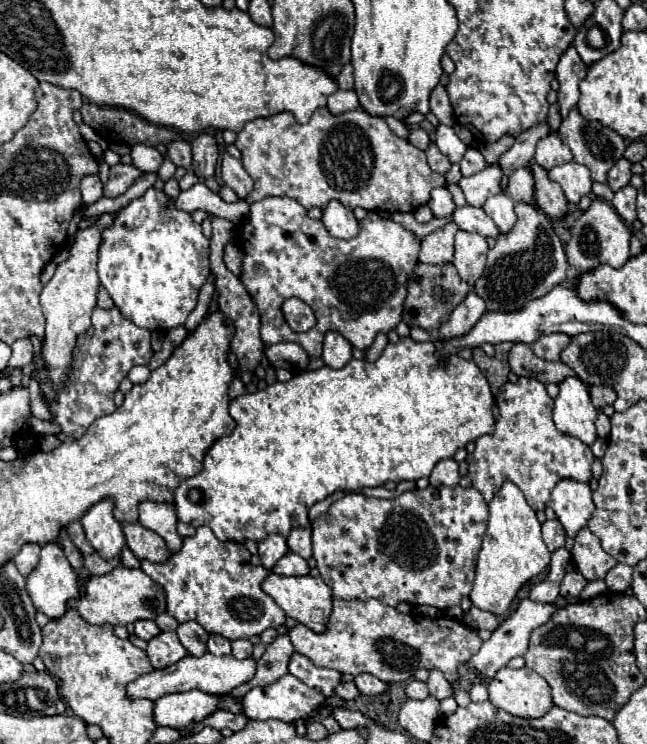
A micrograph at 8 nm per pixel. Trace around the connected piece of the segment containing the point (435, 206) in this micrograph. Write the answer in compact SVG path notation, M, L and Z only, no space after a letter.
M440 186L440 188L434 188L432 190L428 206L432 208L434 216L448 216L448 214L452 214L456 210L456 204L452 200L452 194L448 192L446 186Z

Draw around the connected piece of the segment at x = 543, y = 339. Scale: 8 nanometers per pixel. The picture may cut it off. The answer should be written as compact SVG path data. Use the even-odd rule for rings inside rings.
M548 334L548 336L540 336L540 340L532 344L532 350L542 360L560 360L560 352L568 346L568 342L570 336L566 334Z

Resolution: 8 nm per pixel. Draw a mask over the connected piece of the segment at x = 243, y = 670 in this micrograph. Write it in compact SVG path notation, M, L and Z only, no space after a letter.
M206 652L200 658L184 656L180 662L172 664L164 670L154 670L150 674L144 674L138 680L130 682L126 686L126 692L130 698L148 698L148 700L158 700L164 694L188 692L194 688L198 688L202 692L210 692L210 694L226 694L226 692L234 690L236 686L252 680L254 674L256 674L256 660L254 658L236 660L234 656L212 656L210 652Z

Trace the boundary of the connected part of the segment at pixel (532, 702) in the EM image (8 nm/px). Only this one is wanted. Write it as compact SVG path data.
M500 668L488 684L488 700L520 718L540 718L554 704L546 680L530 668Z

